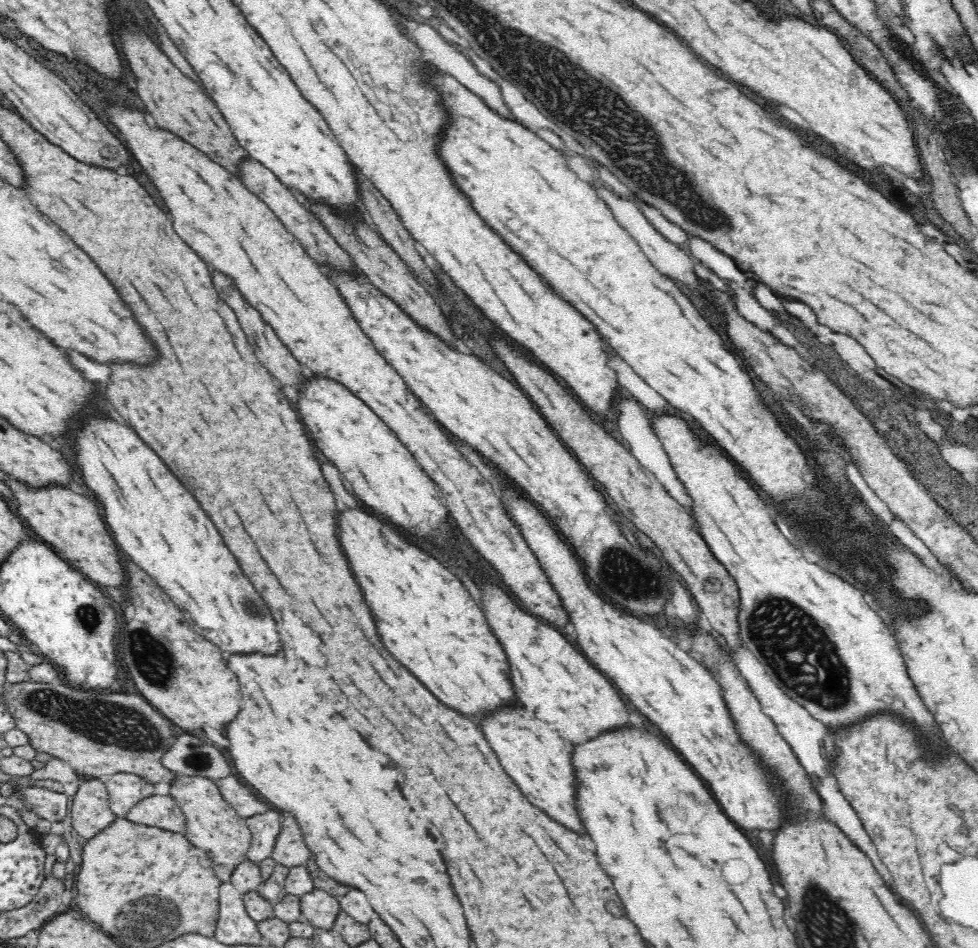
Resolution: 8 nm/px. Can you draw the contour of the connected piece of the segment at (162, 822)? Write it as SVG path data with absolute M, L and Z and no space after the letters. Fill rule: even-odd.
M152 795L137 802L127 814L128 820L136 824L158 826L170 832L186 832L186 818L178 808L175 799L169 795Z

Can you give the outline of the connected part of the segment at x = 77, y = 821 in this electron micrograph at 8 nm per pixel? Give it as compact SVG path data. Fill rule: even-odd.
M104 779L81 781L70 806L73 828L82 838L92 838L116 817L109 807Z

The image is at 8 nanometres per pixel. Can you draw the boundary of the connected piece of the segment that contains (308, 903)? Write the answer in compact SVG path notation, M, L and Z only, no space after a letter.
M314 889L299 897L302 919L313 927L330 930L341 910L337 897L326 891Z

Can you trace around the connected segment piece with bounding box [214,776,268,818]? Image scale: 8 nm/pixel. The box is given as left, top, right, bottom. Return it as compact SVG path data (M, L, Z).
M228 776L224 780L214 781L216 786L220 788L222 796L236 808L236 812L242 818L250 818L268 810L268 806L262 804L258 800L258 796L254 796L254 792L250 788L244 788L244 784L240 784L240 780L236 780L236 776Z

